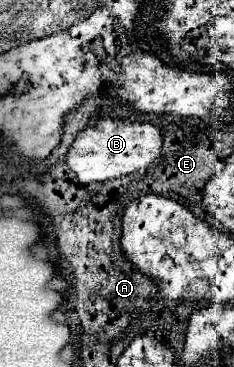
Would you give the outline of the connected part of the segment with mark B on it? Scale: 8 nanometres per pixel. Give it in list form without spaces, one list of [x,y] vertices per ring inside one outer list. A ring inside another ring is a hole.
[[[103,118],[93,128],[85,128],[77,134],[73,146],[69,148],[67,164],[77,174],[81,184],[103,182],[147,170],[161,156],[161,148],[163,138],[157,126],[149,122],[123,122]]]

